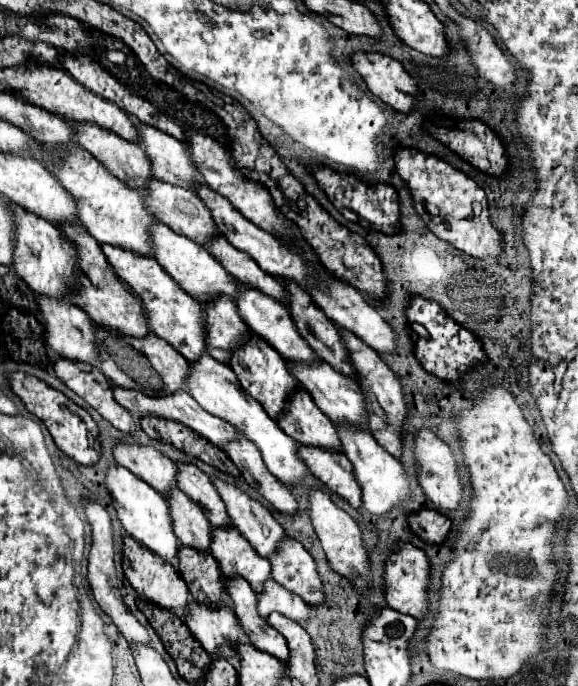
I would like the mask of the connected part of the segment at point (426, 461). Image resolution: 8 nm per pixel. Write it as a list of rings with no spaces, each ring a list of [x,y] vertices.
[[[422,428],[416,432],[416,446],[414,446],[414,462],[418,464],[416,476],[418,476],[418,484],[422,488],[422,492],[426,494],[426,498],[434,504],[436,510],[450,510],[456,508],[462,496],[462,488],[460,488],[460,480],[458,480],[458,466],[454,462],[454,454],[452,450],[430,430]]]

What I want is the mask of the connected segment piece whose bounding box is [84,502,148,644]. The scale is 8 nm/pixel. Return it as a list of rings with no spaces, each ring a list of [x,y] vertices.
[[[86,502],[84,504],[84,512],[86,518],[92,526],[92,548],[90,548],[90,556],[88,556],[88,582],[92,588],[92,594],[98,602],[98,606],[112,618],[112,622],[118,626],[118,630],[126,636],[128,642],[142,642],[148,644],[148,634],[144,630],[144,626],[132,616],[132,612],[126,608],[120,588],[118,588],[118,578],[116,578],[116,570],[114,570],[114,546],[112,546],[112,526],[110,526],[110,518],[104,506],[96,504],[96,502]]]

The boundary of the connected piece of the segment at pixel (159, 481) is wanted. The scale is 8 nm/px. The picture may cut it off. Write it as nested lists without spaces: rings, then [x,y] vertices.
[[[118,442],[112,448],[114,460],[128,468],[134,476],[148,482],[152,488],[156,488],[160,494],[166,494],[168,488],[176,486],[176,464],[158,452],[154,446],[142,446],[142,444],[124,444]]]

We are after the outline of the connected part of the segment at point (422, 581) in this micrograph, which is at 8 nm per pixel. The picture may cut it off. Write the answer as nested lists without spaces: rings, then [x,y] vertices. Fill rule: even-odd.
[[[398,542],[394,546],[394,550],[388,554],[386,566],[384,566],[384,598],[386,598],[386,604],[400,614],[408,614],[408,616],[418,618],[418,620],[424,618],[426,602],[428,602],[428,594],[426,594],[428,568],[430,568],[428,558],[422,550],[418,550],[410,542]]]

